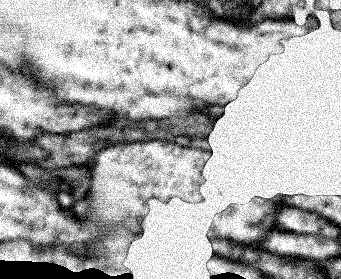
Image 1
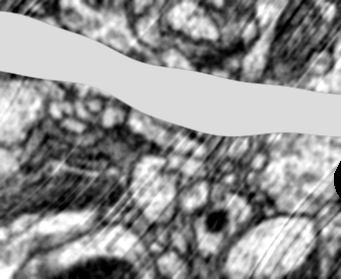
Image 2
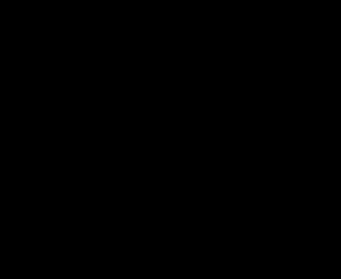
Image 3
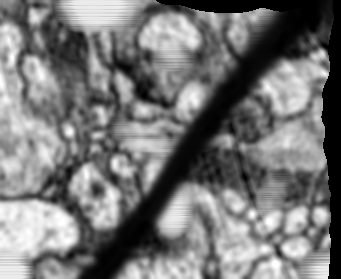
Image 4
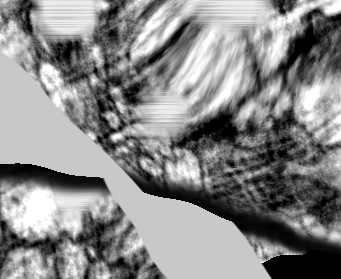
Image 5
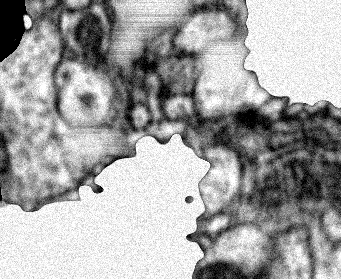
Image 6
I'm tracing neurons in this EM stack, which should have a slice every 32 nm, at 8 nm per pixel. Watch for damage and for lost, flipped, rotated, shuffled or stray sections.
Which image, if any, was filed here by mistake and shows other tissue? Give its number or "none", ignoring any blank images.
1

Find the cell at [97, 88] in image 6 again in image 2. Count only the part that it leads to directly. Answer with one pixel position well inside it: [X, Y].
[319, 62]

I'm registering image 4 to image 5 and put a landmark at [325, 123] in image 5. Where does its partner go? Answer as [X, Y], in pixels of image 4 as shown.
[284, 94]

